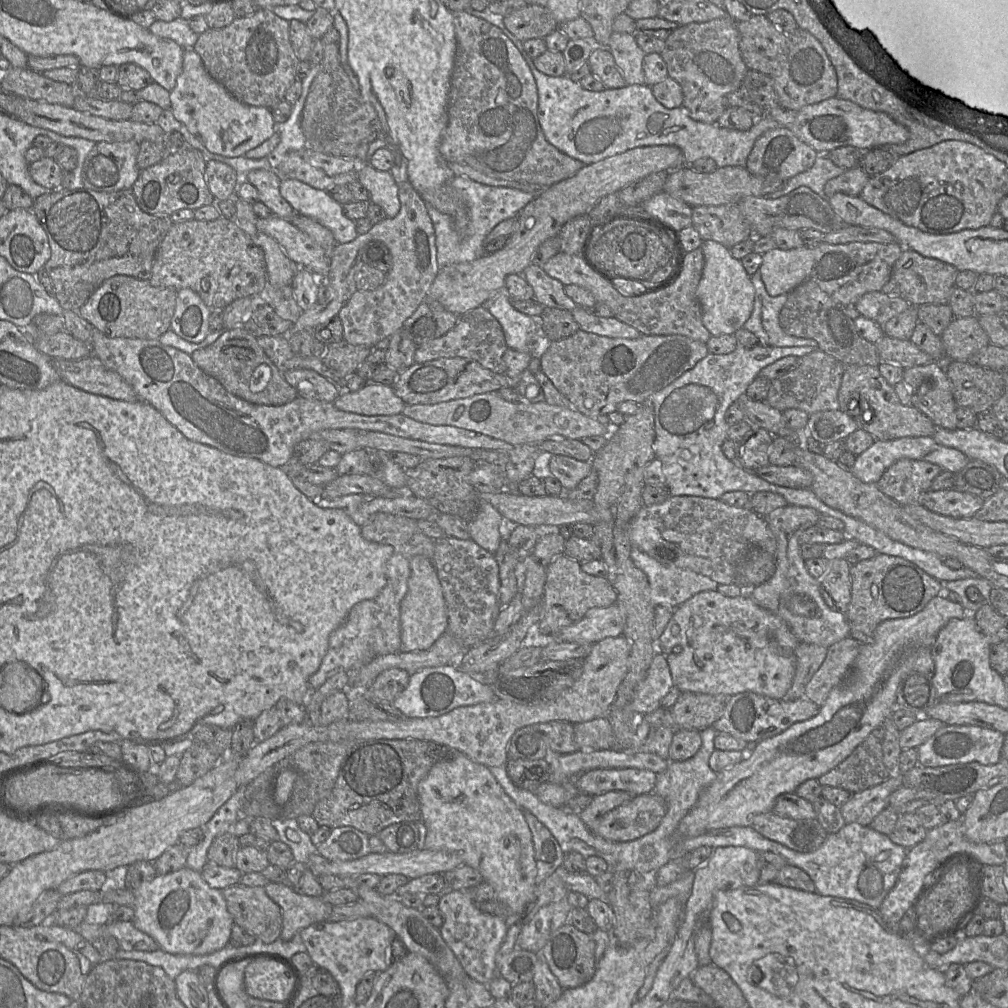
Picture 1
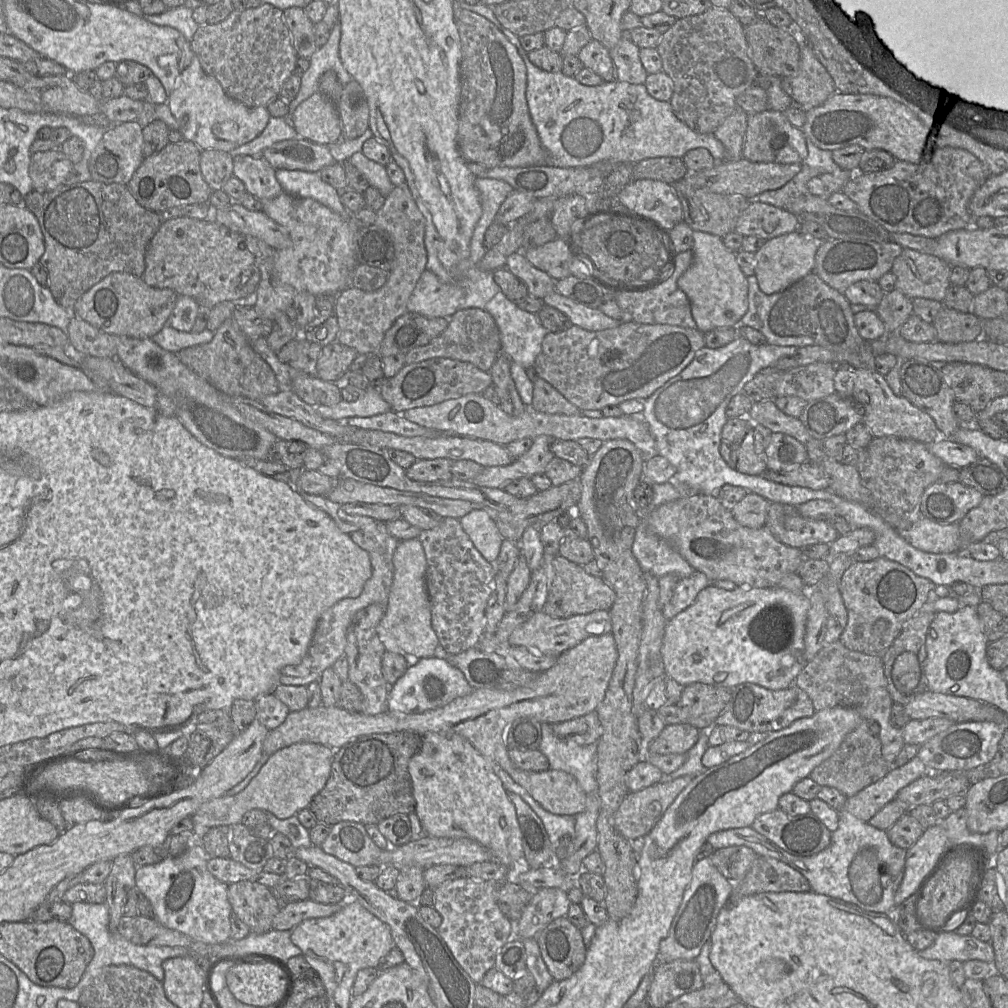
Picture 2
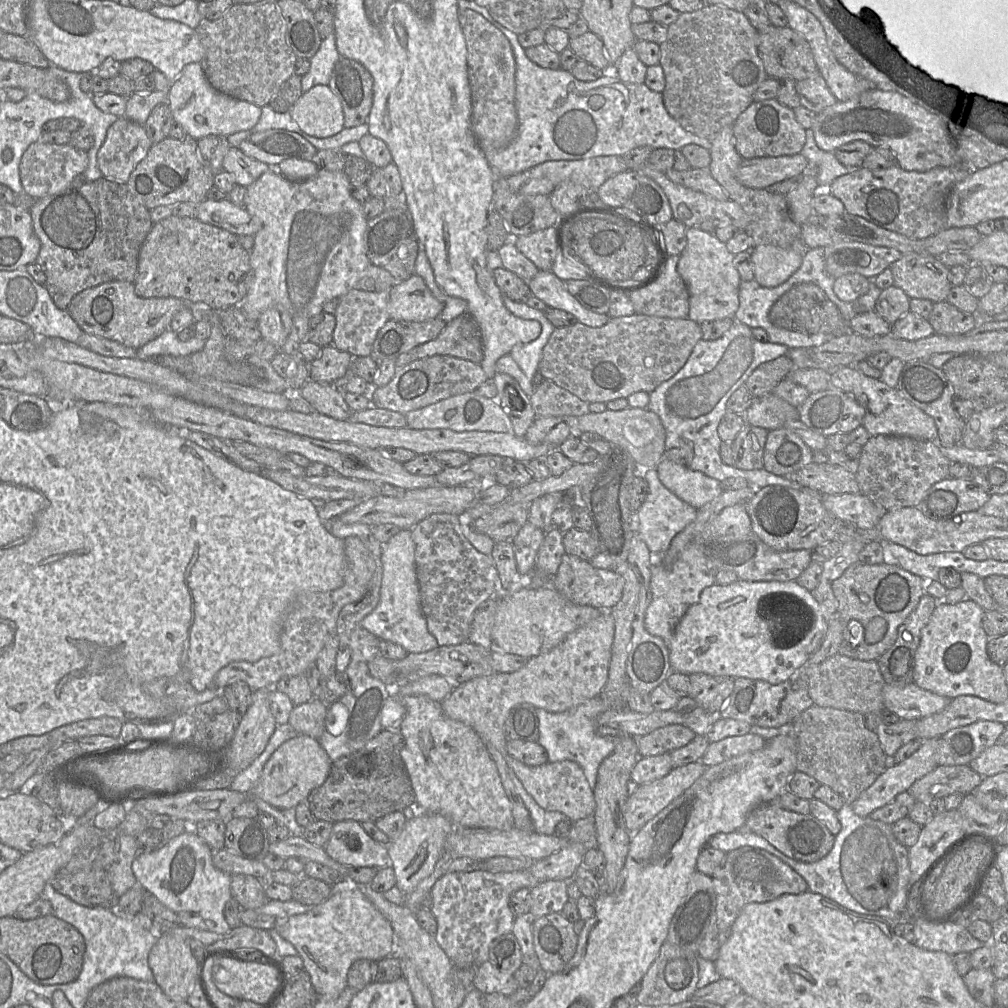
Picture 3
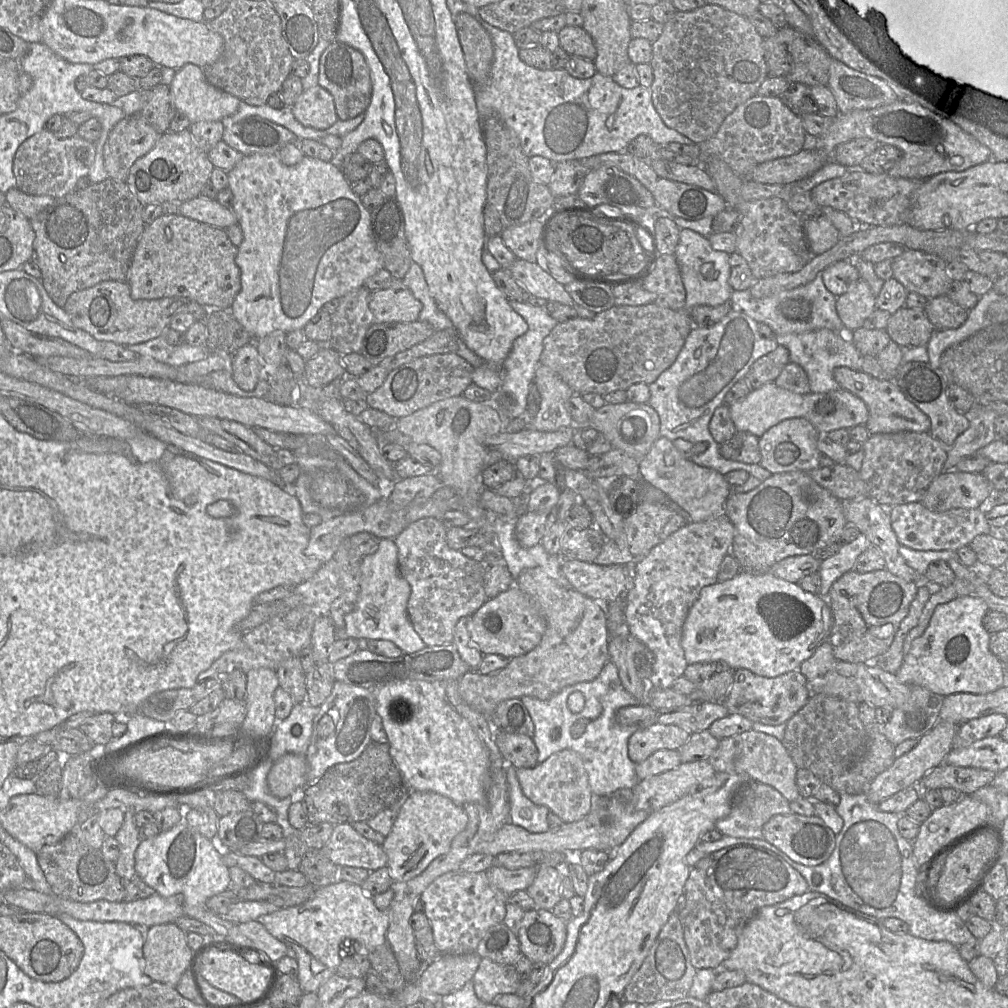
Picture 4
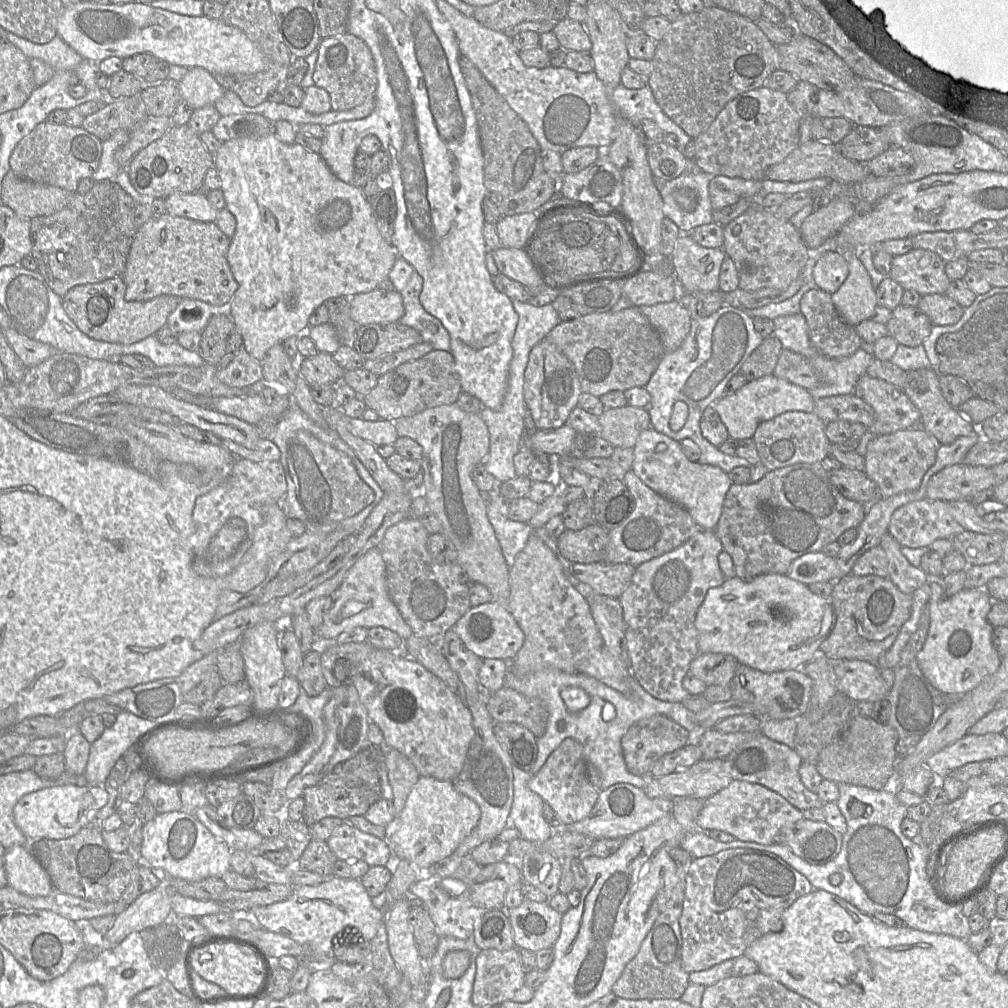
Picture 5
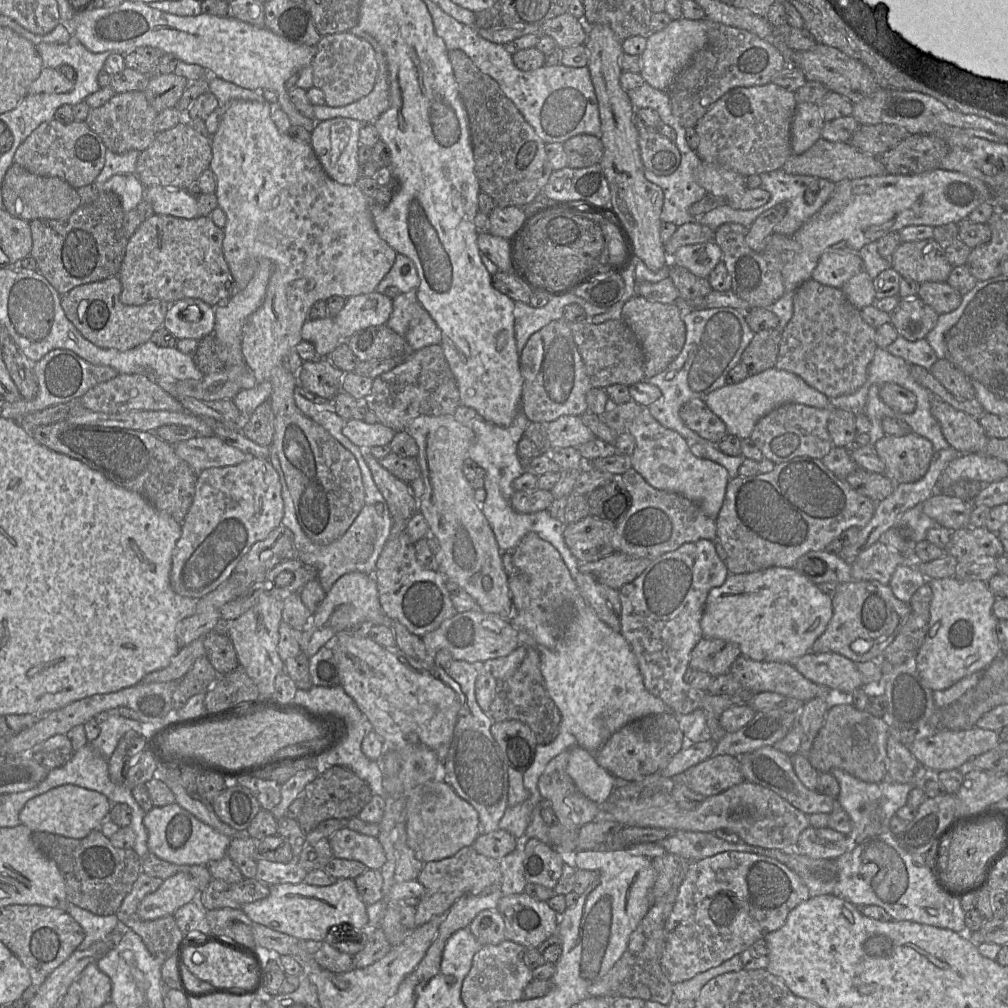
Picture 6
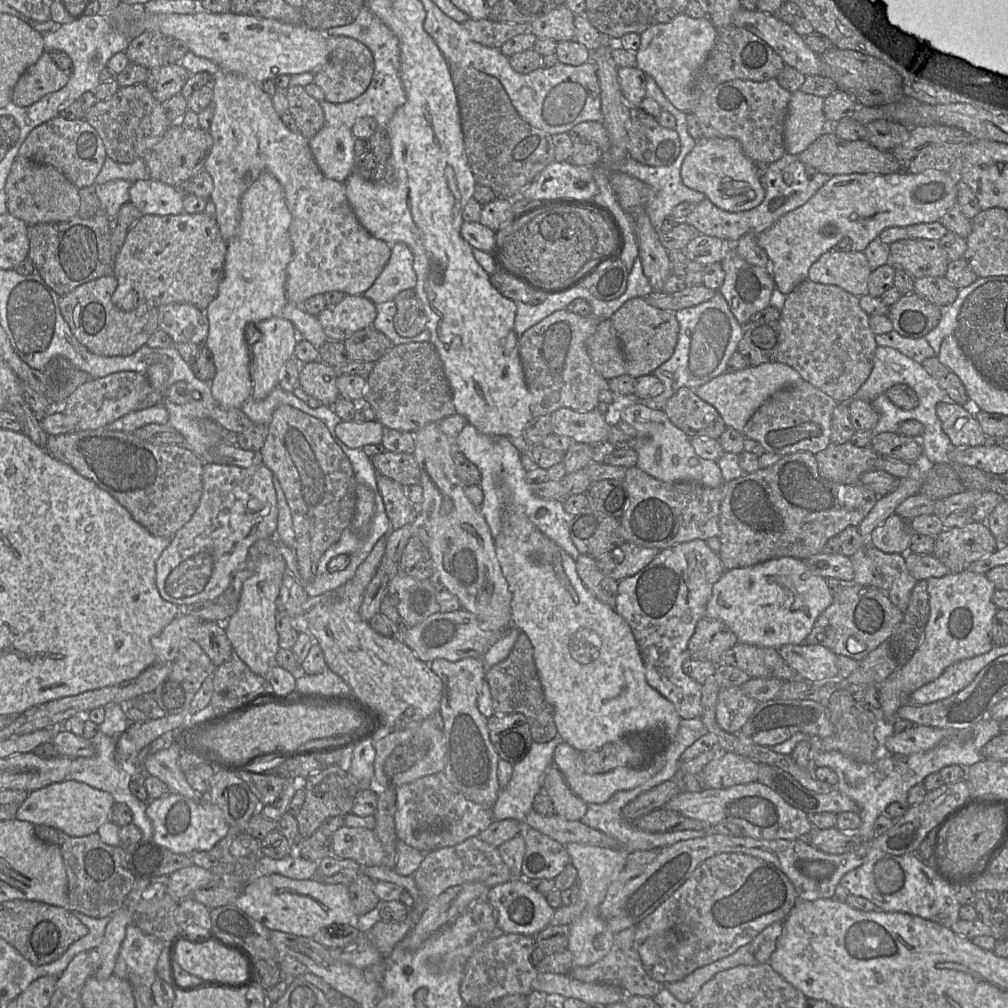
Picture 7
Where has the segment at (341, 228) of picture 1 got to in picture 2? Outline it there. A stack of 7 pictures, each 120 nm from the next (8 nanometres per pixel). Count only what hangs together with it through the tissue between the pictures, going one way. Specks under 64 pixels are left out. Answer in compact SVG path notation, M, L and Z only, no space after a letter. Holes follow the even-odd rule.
M276 169L276 178L284 192L302 198L312 198L330 208L346 221L352 214L344 207L340 193L326 183L319 172Z

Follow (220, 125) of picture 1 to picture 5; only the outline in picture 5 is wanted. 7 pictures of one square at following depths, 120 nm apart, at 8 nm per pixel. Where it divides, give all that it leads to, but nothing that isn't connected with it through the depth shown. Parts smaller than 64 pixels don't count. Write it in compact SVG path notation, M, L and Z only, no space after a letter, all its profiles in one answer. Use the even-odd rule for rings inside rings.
M191 67L179 81L179 91L182 100L193 110L208 105L214 105L225 93L225 89L215 77L202 67Z

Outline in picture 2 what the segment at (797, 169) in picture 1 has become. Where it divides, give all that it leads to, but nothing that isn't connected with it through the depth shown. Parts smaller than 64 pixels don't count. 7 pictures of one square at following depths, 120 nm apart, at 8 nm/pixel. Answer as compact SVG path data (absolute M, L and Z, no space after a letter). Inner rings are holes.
M766 109L748 115L742 157L752 162L775 162L781 164L801 163L808 151L801 129L794 127L780 111Z

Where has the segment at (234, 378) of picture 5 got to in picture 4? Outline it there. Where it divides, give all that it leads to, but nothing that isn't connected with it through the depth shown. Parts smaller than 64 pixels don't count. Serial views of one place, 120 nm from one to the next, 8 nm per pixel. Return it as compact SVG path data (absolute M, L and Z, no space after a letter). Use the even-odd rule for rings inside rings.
M250 342L233 353L233 380L244 390L252 390L263 376L265 365L255 343Z

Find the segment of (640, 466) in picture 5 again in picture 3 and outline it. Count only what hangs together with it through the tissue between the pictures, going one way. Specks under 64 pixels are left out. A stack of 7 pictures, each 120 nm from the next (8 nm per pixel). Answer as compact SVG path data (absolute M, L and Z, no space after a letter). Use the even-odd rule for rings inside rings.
M661 458L655 469L659 480L668 491L696 509L723 492L720 481L666 458Z

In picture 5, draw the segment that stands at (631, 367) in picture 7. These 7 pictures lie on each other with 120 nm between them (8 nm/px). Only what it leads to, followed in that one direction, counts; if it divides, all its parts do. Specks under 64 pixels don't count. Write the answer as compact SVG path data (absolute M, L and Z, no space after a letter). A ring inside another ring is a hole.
M677 299L639 308L657 331L666 354L678 349L691 329L689 311Z

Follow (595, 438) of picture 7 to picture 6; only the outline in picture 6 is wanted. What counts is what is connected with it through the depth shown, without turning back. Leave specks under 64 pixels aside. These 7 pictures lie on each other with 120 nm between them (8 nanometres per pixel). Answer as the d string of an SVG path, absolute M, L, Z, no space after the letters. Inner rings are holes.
M564 415L547 424L550 448L579 447L592 440L594 434L584 425L580 416Z

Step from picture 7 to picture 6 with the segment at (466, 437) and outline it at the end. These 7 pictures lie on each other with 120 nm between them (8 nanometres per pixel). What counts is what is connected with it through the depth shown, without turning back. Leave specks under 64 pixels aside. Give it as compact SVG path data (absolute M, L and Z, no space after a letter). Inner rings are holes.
M522 410L518 411L508 427L500 427L478 415L472 420L470 427L475 433L476 440L469 448L467 457L474 460L485 471L483 487L486 491L486 499L481 505L481 510L495 535L502 554L505 552L513 553L513 550L526 534L535 532L540 538L554 546L561 555L571 577L575 580L579 573L579 561L573 556L564 541L563 532L566 523L553 518L547 510L524 514L516 512L511 506L511 497L515 492L512 482L526 471L526 465L517 454L517 446L529 422L530 420Z

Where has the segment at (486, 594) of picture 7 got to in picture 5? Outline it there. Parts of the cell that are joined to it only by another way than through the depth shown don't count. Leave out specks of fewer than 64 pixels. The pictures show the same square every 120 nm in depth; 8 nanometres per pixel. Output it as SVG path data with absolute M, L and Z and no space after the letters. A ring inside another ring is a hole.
M453 403L429 408L410 417L399 418L394 421L394 424L399 436L410 437L422 446L422 494L429 511L437 517L442 526L441 533L452 543L457 553L456 562L470 583L480 583L486 586L492 595L492 601L507 604L510 594L509 566L488 519L487 504L472 479L474 467L481 464L489 454L490 435L486 423L478 413L465 412Z

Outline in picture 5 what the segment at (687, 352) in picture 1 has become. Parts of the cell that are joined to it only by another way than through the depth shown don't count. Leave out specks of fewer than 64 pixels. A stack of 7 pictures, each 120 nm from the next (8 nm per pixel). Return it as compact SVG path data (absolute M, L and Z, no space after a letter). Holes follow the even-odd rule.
M638 306L563 321L546 338L574 365L582 393L597 397L614 390L645 387L666 355L657 331Z

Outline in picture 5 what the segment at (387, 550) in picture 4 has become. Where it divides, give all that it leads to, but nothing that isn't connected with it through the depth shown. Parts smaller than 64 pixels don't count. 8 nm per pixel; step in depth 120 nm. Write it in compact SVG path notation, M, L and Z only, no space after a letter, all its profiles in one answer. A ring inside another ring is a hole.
M379 547L363 555L345 575L332 595L333 606L324 616L323 623L314 631L317 640L333 641L339 634L356 627L383 627L398 634L403 640L413 635L392 601L386 584L386 567Z

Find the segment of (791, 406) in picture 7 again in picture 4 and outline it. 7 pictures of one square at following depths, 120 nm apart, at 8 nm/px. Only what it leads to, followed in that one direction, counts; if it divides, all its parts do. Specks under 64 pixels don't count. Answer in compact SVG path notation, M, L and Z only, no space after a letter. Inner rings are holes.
M789 418L770 427L759 437L760 465L771 474L817 469L821 453L817 448L817 429L805 418Z

